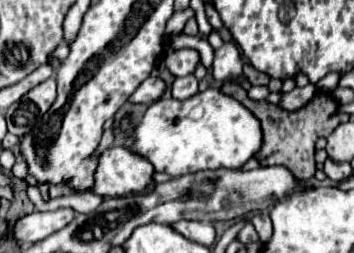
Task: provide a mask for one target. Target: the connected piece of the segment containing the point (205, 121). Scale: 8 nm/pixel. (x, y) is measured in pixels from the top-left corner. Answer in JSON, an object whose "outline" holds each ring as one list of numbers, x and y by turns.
{"outline":[[209,87,185,101,161,97,145,111,131,139,131,151,145,157,157,173,179,177,221,167,239,169,255,155,255,151,259,151,261,127,247,107,219,89]]}

